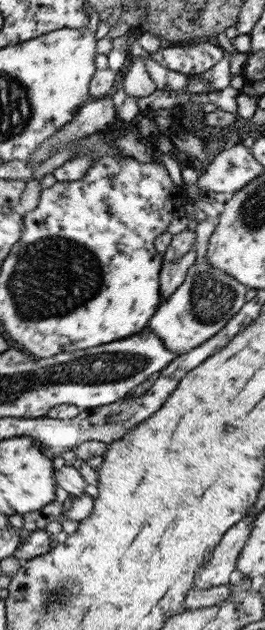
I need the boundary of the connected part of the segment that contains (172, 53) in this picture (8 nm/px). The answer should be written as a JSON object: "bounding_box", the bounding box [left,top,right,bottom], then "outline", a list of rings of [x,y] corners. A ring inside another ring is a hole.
{"bounding_box":[150,41,224,76],"outline":[[[214,41],[189,46],[167,46],[150,53],[150,57],[160,66],[186,76],[205,73],[212,66],[216,66],[224,56],[222,48]]]}

